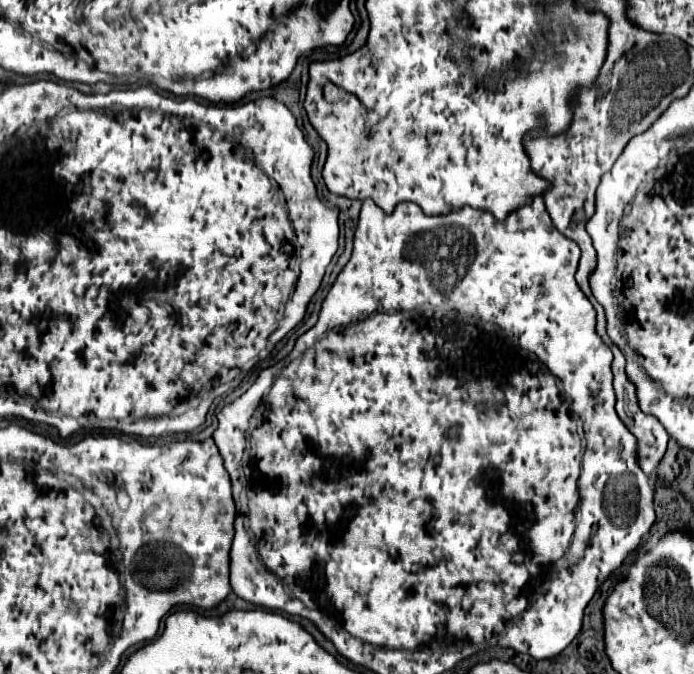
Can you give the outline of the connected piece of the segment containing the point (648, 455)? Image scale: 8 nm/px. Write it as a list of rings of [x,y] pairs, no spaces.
[[[607,339],[607,345],[611,347],[613,351],[613,363],[611,363],[611,371],[613,371],[613,377],[615,377],[615,393],[617,393],[617,413],[621,417],[621,421],[625,423],[625,427],[637,437],[639,441],[639,461],[641,461],[641,469],[651,475],[655,471],[655,467],[659,465],[659,461],[663,459],[665,455],[665,449],[667,449],[667,441],[669,441],[669,435],[665,431],[665,427],[657,421],[657,417],[653,415],[647,415],[639,409],[639,401],[637,401],[637,391],[635,391],[635,385],[629,381],[627,373],[625,373],[625,357],[623,353],[619,351],[619,347]]]

